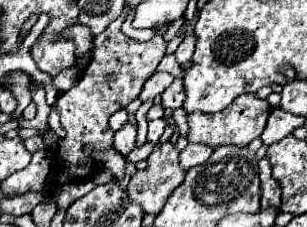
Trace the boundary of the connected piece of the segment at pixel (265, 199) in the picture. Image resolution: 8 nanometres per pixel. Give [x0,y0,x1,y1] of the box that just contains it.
[258,158,280,210]

